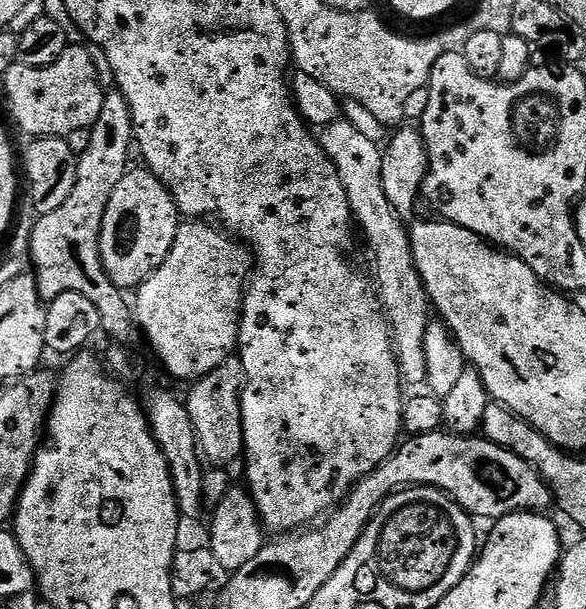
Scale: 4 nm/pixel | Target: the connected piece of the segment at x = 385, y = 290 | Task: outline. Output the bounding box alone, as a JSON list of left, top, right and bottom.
[320,119,431,386]

